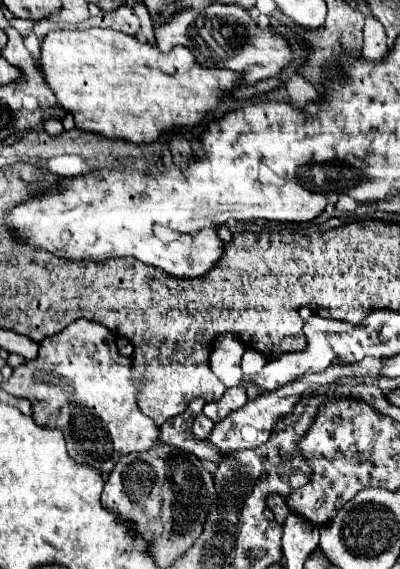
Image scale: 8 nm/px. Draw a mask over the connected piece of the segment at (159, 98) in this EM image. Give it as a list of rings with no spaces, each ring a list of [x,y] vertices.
[[[111,28],[53,30],[41,44],[39,62],[45,82],[57,96],[59,104],[73,112],[77,128],[113,140],[127,140],[137,146],[149,146],[159,142],[163,134],[175,134],[177,130],[199,126],[223,100],[231,98],[231,92],[243,80],[243,76],[231,70],[199,66],[185,46],[175,46],[169,54],[163,54],[151,44],[141,44],[135,36]]]

